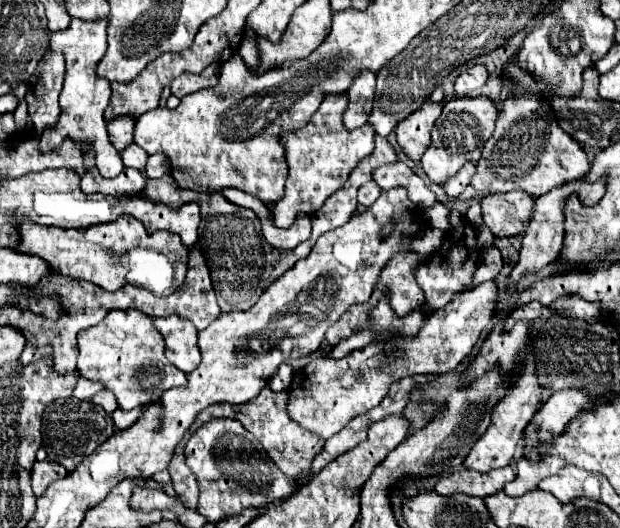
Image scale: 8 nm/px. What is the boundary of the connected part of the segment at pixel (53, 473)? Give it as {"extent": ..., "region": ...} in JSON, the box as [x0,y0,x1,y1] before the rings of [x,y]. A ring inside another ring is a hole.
{"extent":[31,462,67,496],"region":[[[35,462],[35,468],[31,470],[31,480],[33,480],[33,492],[35,496],[41,496],[47,486],[59,478],[63,478],[67,474],[65,466],[57,464],[57,462]]]}

